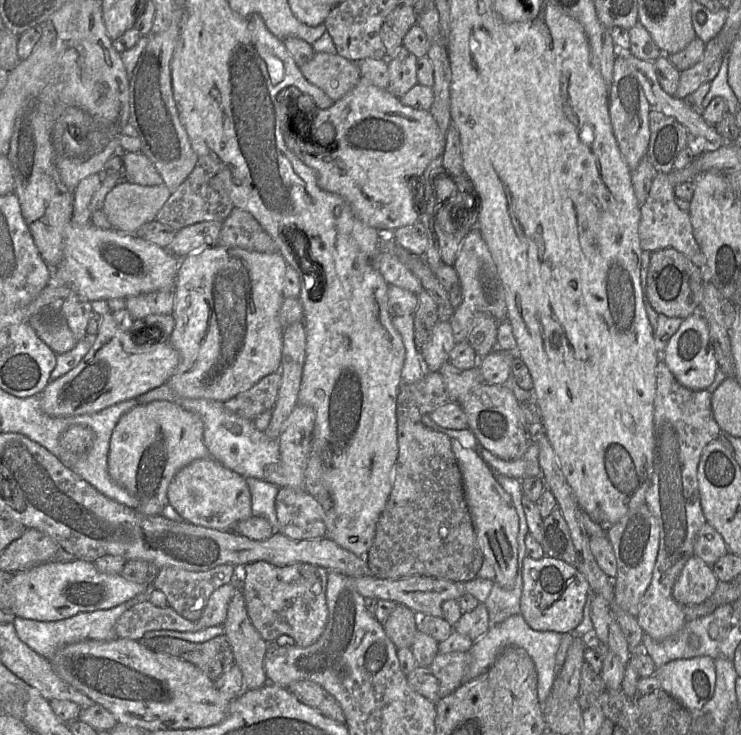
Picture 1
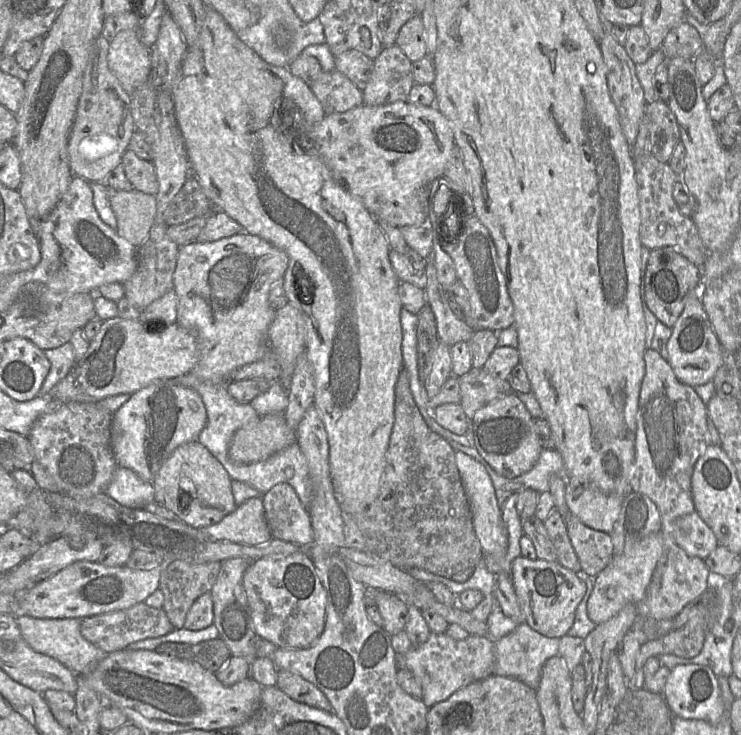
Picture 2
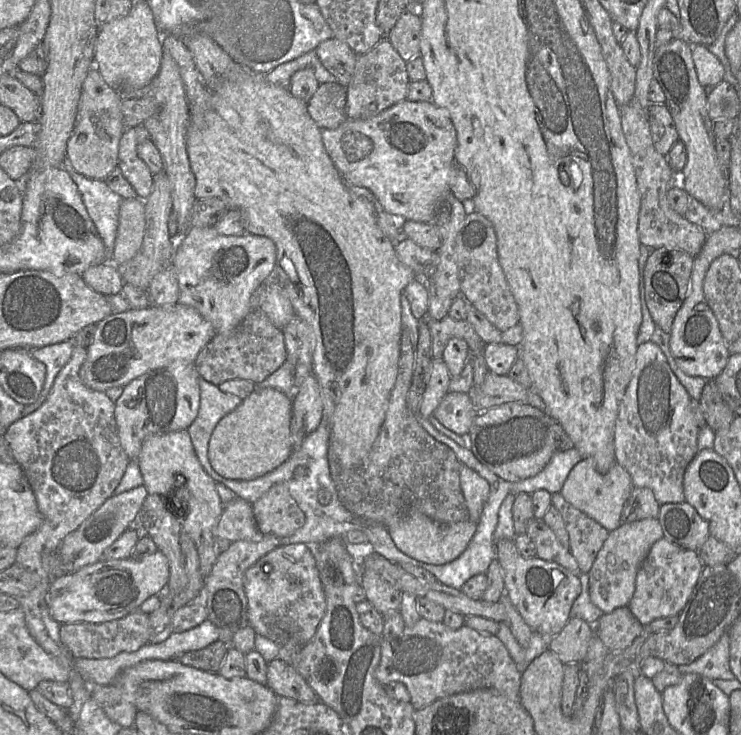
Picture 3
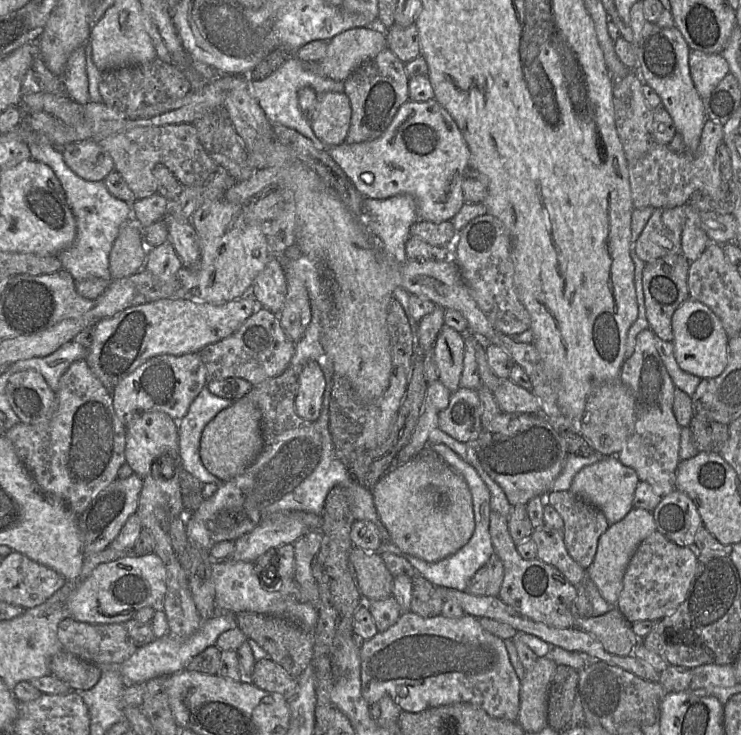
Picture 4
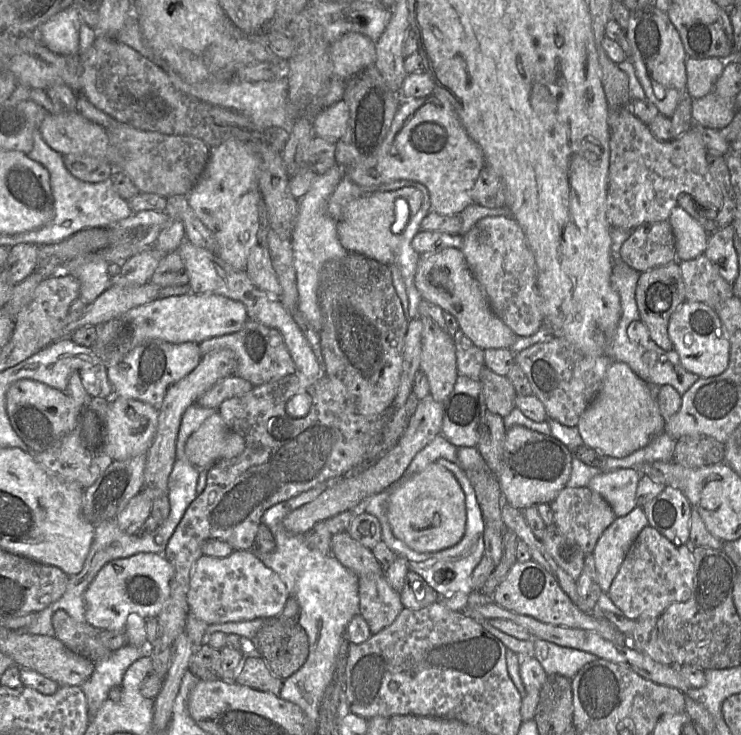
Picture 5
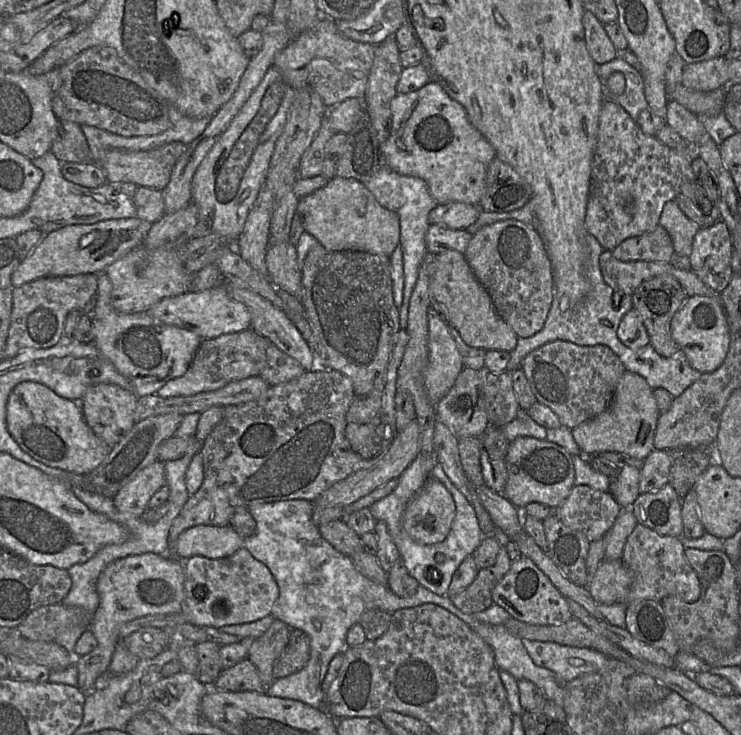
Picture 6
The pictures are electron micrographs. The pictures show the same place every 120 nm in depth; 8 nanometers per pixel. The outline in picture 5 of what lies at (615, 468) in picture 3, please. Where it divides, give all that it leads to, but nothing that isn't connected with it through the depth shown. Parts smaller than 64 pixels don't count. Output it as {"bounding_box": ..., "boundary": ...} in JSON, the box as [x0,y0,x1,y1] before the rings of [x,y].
{"bounding_box":[587,468,640,517],"boundary":[[[621,468],[595,475],[587,487],[607,501],[616,517],[622,517],[637,506],[636,490],[640,476],[634,468]]]}

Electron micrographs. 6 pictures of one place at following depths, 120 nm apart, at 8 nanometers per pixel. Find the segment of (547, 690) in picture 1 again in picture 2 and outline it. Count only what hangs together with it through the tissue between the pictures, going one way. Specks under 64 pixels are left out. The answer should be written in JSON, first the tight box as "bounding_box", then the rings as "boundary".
{"bounding_box":[493,623,560,690],"boundary":[[[527,623],[517,625],[514,631],[495,642],[493,674],[518,679],[536,690],[540,684],[544,663],[558,655],[560,638],[549,638],[533,630]]]}

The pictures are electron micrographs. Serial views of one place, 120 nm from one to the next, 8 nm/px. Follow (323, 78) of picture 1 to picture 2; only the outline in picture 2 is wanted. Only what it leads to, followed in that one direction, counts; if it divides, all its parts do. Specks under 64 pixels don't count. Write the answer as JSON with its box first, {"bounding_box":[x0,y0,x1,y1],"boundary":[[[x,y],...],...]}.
{"bounding_box":[310,71,363,114],"boundary":[[[321,71],[310,84],[326,114],[344,113],[363,104],[363,92],[344,74]]]}

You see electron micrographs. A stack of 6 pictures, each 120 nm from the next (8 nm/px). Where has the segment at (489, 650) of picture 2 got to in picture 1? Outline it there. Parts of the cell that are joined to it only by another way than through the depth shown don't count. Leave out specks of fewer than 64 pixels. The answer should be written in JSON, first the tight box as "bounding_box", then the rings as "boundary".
{"bounding_box":[429,653,470,699],"boundary":[[[438,653],[429,669],[439,681],[440,699],[448,696],[462,685],[463,675],[470,663],[470,653]]]}

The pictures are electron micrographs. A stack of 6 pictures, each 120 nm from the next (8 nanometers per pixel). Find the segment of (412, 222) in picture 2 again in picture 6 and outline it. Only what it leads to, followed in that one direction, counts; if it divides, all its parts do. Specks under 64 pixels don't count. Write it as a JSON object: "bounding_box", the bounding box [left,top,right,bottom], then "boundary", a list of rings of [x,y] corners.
{"bounding_box":[381,81,496,206],"boundary":[[[429,81],[416,91],[397,93],[390,108],[391,131],[386,142],[381,145],[381,166],[400,175],[425,181],[438,204],[462,202],[478,206],[485,187],[487,170],[496,157],[496,152],[489,141],[470,123],[463,105],[452,99],[438,83]]]}

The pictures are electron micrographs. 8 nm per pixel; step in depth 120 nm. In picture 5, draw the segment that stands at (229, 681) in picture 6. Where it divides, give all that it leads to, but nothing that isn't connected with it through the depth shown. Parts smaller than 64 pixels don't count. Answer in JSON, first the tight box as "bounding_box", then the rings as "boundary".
{"bounding_box":[234,656,283,696],"boundary":[[[246,656],[239,667],[234,682],[250,688],[271,692],[279,696],[283,680],[276,677],[261,656]]]}

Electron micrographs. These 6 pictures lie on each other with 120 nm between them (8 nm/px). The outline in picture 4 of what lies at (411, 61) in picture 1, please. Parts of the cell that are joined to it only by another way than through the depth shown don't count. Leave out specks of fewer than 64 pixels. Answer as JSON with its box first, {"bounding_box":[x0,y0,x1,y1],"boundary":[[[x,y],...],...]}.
{"bounding_box":[343,47,410,144],"boundary":[[[389,47],[356,68],[344,81],[343,92],[349,98],[351,106],[351,119],[345,142],[354,144],[379,138],[400,106],[410,100],[409,79],[405,63]]]}

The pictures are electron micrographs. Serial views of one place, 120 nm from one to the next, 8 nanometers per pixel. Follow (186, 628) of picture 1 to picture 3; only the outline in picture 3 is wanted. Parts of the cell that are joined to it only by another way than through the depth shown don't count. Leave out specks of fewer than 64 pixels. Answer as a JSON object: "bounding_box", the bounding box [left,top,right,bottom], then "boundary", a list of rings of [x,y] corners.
{"bounding_box":[60,609,151,659],"boundary":[[[140,609],[116,620],[103,623],[65,623],[61,624],[60,637],[74,659],[112,658],[121,652],[134,652],[149,643],[151,635],[149,614]]]}

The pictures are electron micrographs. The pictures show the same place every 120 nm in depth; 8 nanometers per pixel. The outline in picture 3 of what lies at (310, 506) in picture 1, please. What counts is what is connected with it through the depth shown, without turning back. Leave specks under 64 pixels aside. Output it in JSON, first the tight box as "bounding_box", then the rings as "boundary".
{"bounding_box":[253,482,305,538],"boundary":[[[287,482],[272,485],[253,505],[258,530],[262,535],[286,538],[305,523],[305,514],[289,493]]]}

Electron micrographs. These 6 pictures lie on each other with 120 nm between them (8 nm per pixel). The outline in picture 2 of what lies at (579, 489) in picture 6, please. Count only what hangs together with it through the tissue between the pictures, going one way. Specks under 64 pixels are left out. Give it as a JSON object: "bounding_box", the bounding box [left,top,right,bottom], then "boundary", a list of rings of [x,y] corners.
{"bounding_box":[563,511,614,577],"boundary":[[[570,511],[563,520],[582,571],[585,575],[596,577],[614,556],[610,534],[586,526]]]}

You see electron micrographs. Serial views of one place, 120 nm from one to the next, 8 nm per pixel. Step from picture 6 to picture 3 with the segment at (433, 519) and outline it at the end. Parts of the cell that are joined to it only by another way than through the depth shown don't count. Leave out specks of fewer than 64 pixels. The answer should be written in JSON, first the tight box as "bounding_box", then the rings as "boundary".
{"bounding_box":[388,510,477,565],"boundary":[[[417,510],[402,512],[400,520],[388,525],[388,533],[400,551],[427,564],[444,565],[458,558],[468,547],[477,529],[477,523],[469,519],[452,524],[440,524]]]}

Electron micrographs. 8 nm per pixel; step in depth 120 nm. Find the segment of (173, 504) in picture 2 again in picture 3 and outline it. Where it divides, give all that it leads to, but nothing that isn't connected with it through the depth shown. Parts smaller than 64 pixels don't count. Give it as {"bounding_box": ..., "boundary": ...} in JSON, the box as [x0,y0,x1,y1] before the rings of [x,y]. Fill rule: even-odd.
{"bounding_box":[136,430,224,578],"boundary":[[[187,430],[147,437],[136,462],[148,494],[167,496],[166,507],[182,523],[182,531],[194,542],[200,560],[200,572],[207,578],[218,556],[214,549],[214,528],[224,505],[217,493],[216,481],[201,466]],[[172,504],[177,506],[177,511],[171,509]]]}

